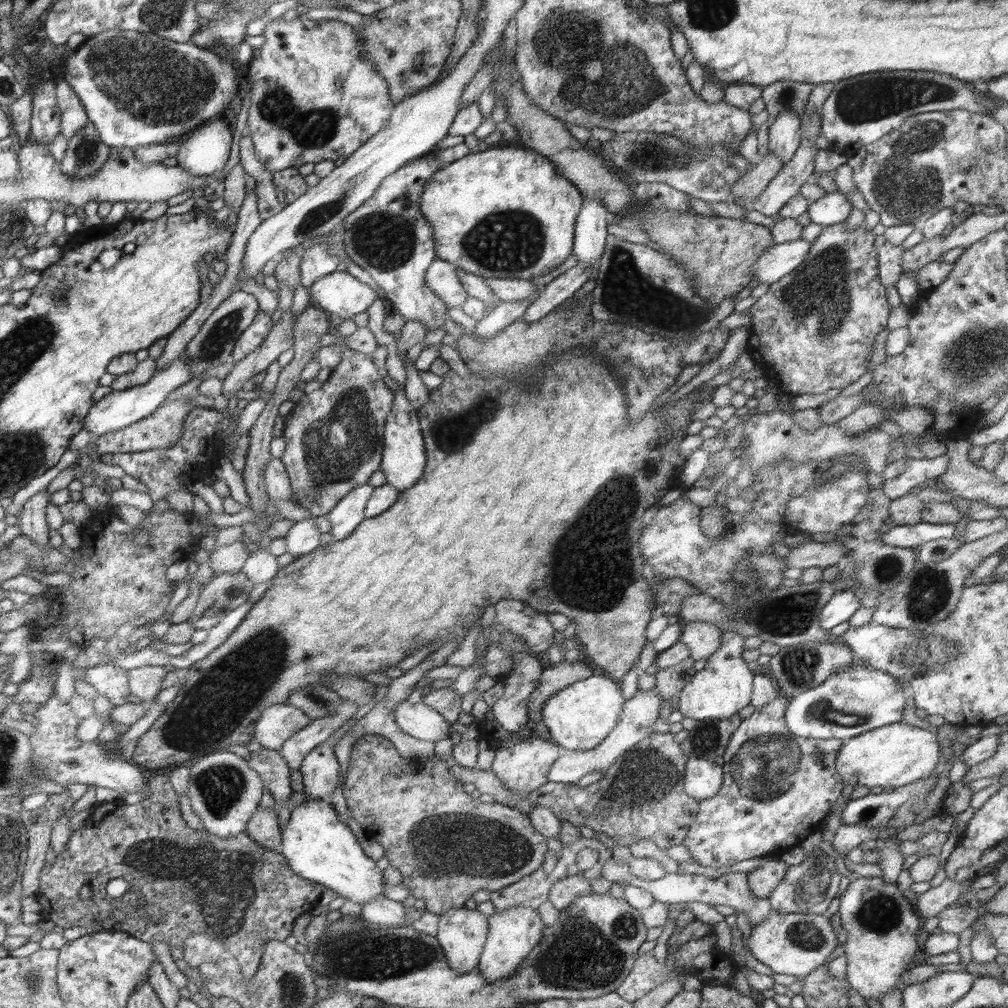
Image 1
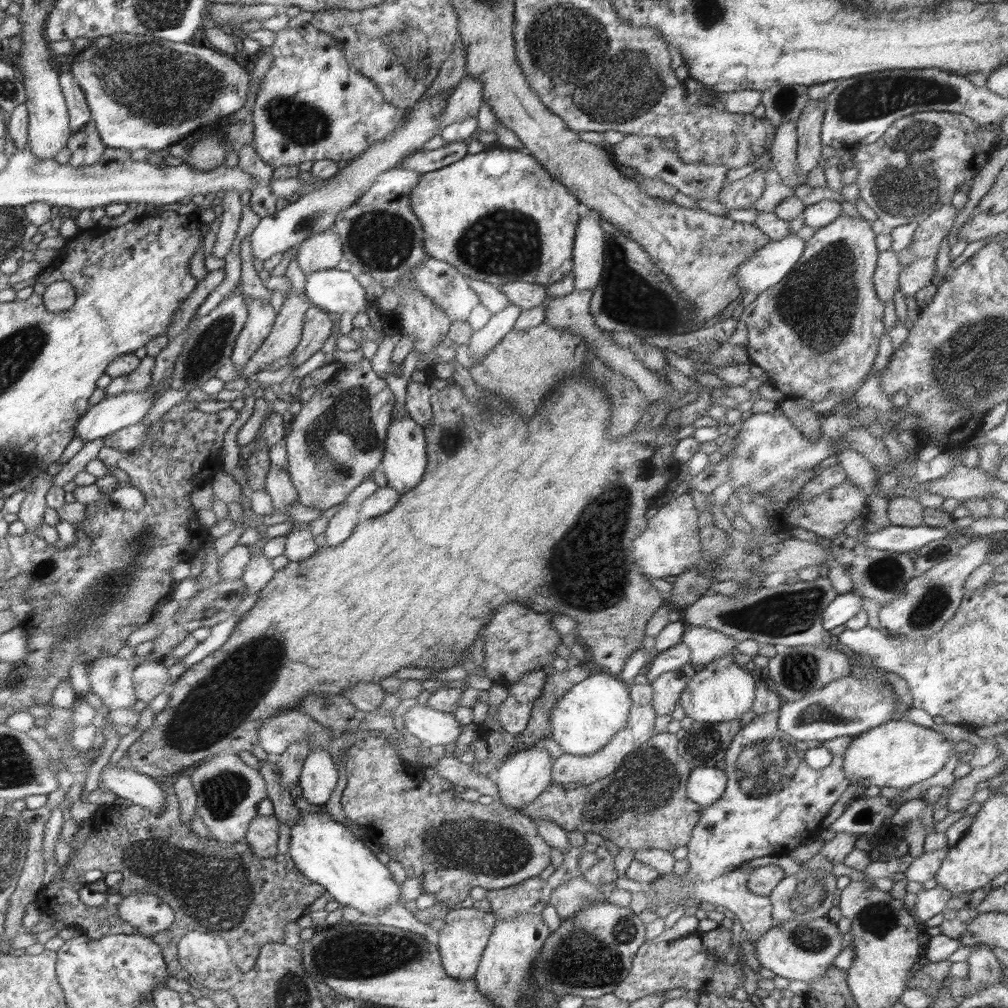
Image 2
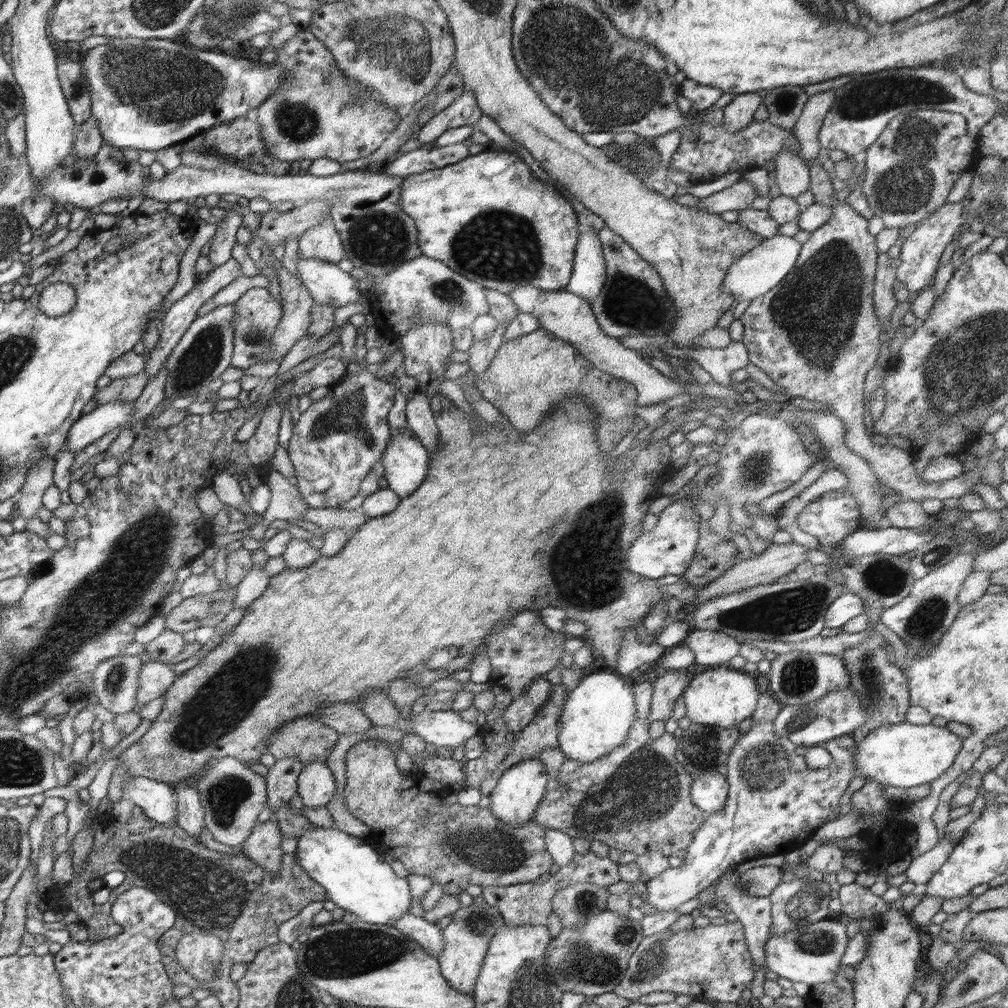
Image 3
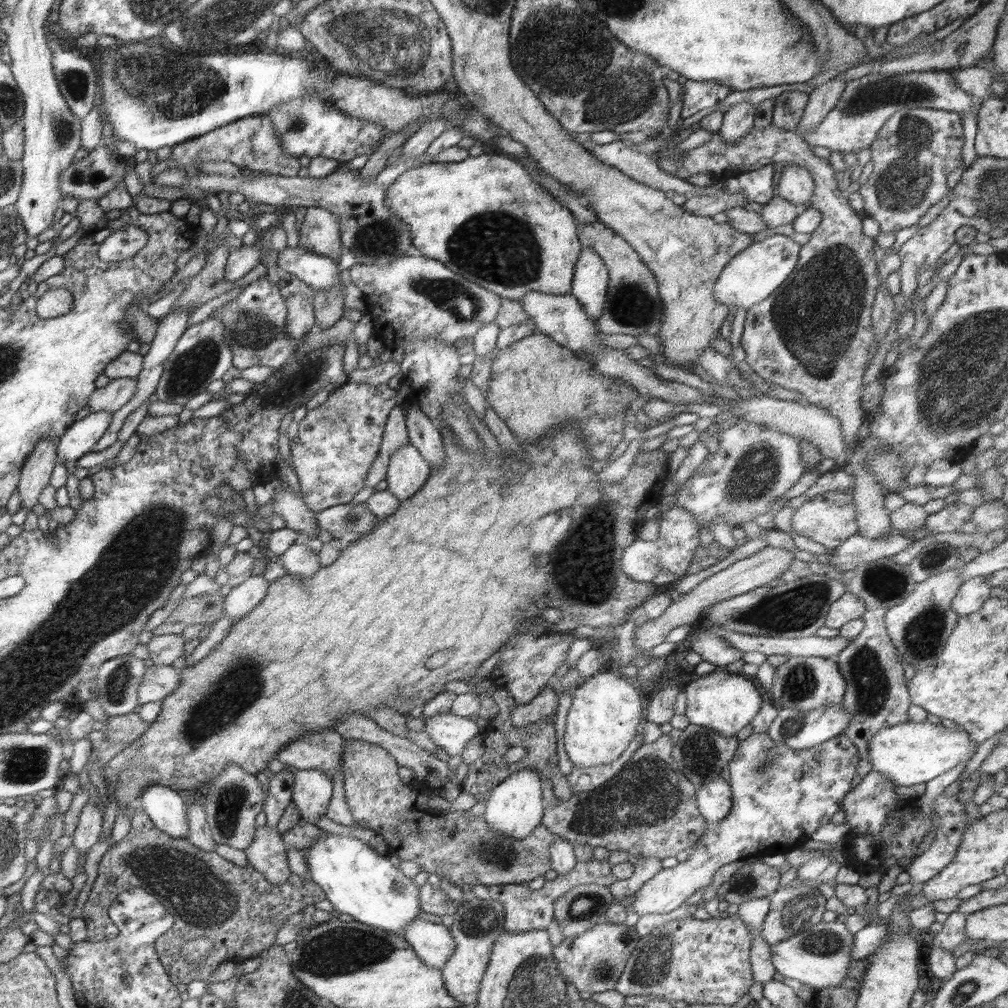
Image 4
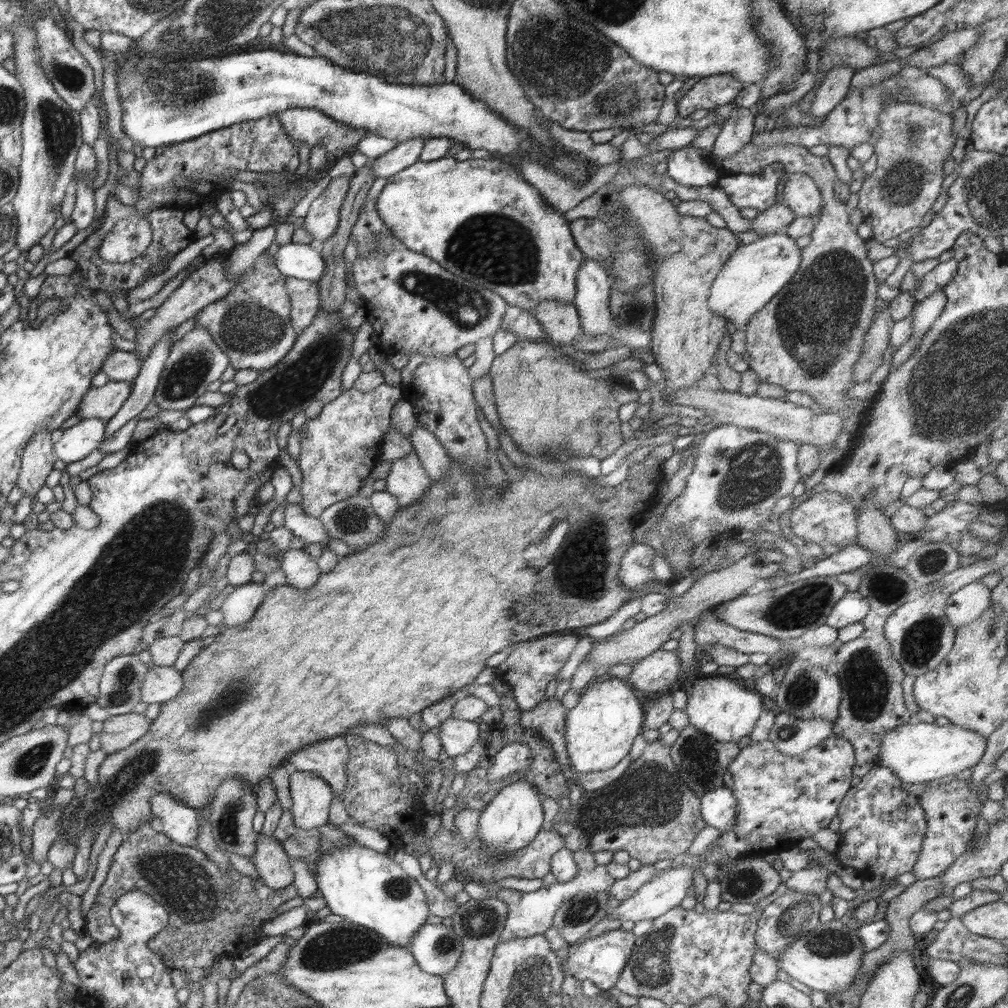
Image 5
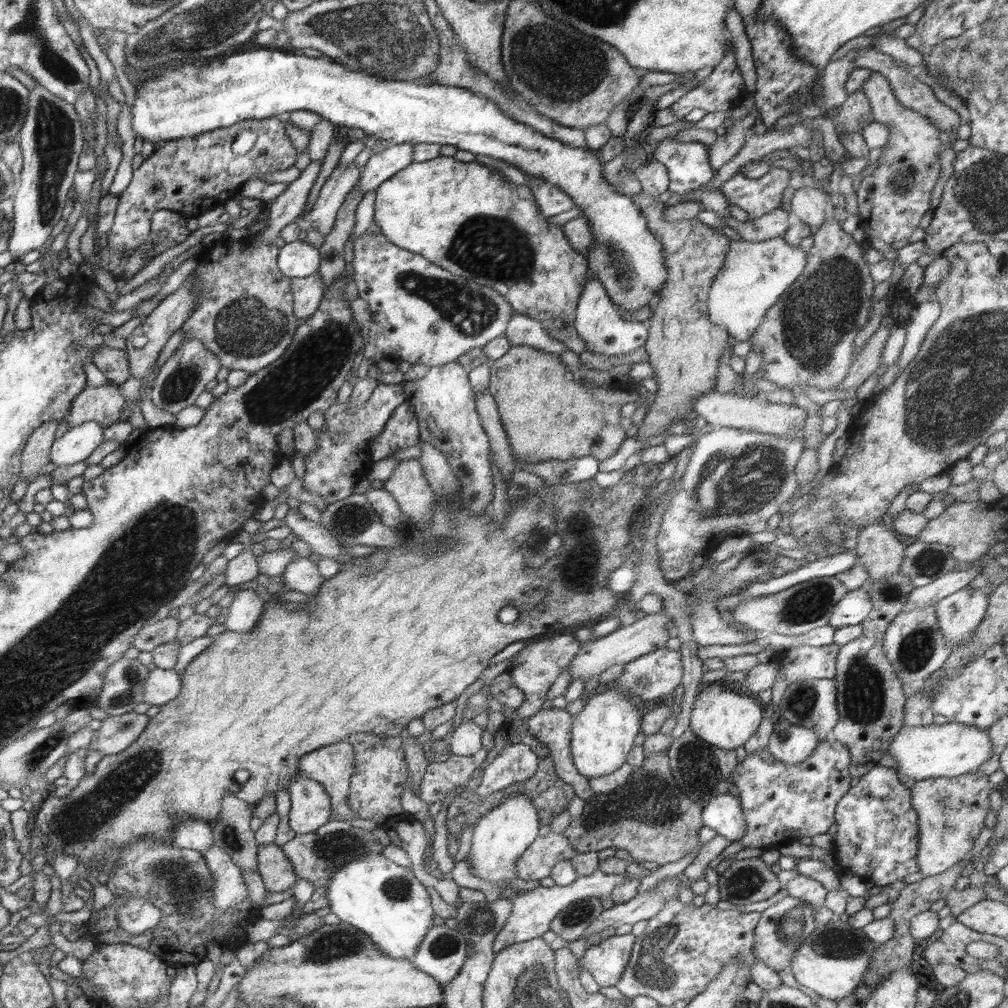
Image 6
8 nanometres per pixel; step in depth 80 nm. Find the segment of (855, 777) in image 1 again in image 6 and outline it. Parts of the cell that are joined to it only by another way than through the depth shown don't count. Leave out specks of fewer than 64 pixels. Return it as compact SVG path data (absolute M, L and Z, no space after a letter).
M948 721L943 725L902 726L891 740L888 753L895 758L903 776L919 781L942 777L951 779L974 773L980 764L988 760L991 750L988 730Z

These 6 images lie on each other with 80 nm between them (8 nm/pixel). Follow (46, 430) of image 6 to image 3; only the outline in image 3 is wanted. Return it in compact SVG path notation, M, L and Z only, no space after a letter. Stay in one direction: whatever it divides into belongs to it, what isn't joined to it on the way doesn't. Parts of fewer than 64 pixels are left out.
M42 456L30 468L29 474L25 476L25 484L19 492L20 497L17 501L20 517L26 520L36 518L38 511L44 508L42 497L44 491L54 485L54 467L55 456Z

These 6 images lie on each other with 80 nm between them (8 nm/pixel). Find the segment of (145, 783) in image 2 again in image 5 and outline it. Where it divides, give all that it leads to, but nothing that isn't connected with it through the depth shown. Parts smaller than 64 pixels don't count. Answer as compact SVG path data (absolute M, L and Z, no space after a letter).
M157 792L151 798L153 829L165 833L176 844L194 847L198 842L201 813L179 802L167 792Z

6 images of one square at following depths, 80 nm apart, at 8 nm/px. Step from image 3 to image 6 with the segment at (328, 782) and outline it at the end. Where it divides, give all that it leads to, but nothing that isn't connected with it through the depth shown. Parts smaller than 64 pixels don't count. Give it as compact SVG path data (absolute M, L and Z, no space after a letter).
M299 771L287 790L291 800L288 822L297 835L314 833L332 818L330 797L319 782Z

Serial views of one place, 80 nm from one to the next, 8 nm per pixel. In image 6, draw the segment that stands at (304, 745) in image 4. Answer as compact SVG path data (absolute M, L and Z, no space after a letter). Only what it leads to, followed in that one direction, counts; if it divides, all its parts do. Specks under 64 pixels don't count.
M342 740L340 743L330 744L329 747L319 748L317 751L312 751L308 755L304 755L300 762L301 773L325 787L326 794L330 797L331 816L345 818L346 821L349 820L349 818L358 818L354 809L351 809L349 805L352 774L355 766L355 748L353 744L347 740Z

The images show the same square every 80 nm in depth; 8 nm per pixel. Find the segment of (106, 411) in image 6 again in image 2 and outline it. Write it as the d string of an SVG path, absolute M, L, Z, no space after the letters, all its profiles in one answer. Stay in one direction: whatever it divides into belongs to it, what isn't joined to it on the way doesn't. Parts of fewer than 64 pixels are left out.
M147 354L134 372L112 379L111 384L104 389L106 397L146 391L146 388L152 383L152 368L154 368L154 365L155 357Z

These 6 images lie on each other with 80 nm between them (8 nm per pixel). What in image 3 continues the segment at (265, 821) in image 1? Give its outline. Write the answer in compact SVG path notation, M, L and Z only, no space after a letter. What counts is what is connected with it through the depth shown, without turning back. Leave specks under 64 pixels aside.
M274 819L257 822L241 848L244 850L244 855L260 868L268 873L278 873L285 866L282 860L287 858L280 848L282 836Z

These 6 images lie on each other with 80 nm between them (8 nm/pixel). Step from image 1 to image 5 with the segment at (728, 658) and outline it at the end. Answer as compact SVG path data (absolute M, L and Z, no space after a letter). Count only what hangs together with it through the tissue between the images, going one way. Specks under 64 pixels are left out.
M707 676L695 680L691 693L687 695L684 712L688 715L688 722L712 740L737 743L754 730L763 711L762 697L749 682L733 676Z

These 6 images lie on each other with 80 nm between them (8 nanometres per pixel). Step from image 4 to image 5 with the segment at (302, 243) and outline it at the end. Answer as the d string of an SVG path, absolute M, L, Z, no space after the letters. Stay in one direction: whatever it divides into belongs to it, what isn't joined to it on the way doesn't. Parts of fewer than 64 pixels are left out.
M346 176L334 178L309 207L304 217L303 228L314 237L312 244L319 248L329 236L334 234L339 223L339 210L341 209L345 194L348 192L351 178Z

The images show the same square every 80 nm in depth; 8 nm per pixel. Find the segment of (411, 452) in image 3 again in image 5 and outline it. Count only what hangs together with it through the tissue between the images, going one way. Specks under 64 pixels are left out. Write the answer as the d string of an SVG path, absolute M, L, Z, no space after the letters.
M416 452L392 462L385 480L386 491L398 499L399 509L418 503L433 482Z

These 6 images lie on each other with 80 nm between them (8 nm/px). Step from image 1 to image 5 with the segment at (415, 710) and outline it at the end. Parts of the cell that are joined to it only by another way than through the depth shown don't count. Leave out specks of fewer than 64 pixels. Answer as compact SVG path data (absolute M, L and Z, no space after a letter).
M452 717L438 726L440 727L441 746L450 758L466 754L479 742L478 725L475 721L458 720Z

